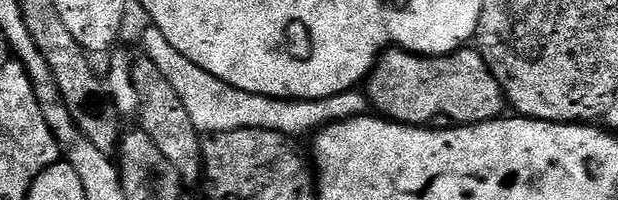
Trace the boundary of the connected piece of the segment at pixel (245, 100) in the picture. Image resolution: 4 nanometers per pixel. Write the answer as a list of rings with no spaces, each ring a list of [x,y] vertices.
[[[148,27],[144,33],[143,56],[152,60],[154,67],[162,71],[162,76],[170,87],[174,87],[178,99],[182,99],[182,107],[186,107],[186,115],[190,115],[190,123],[204,135],[209,133],[225,133],[239,129],[265,129],[278,131],[293,139],[301,139],[309,133],[315,135],[328,125],[339,121],[349,121],[355,117],[365,116],[369,112],[367,96],[359,88],[347,89],[338,95],[330,95],[322,99],[309,101],[293,101],[286,97],[267,97],[254,95],[250,91],[238,91],[238,87],[230,87],[230,83],[222,83],[222,79],[214,79],[210,71],[202,71],[186,55],[174,51],[170,43],[154,27]]]

